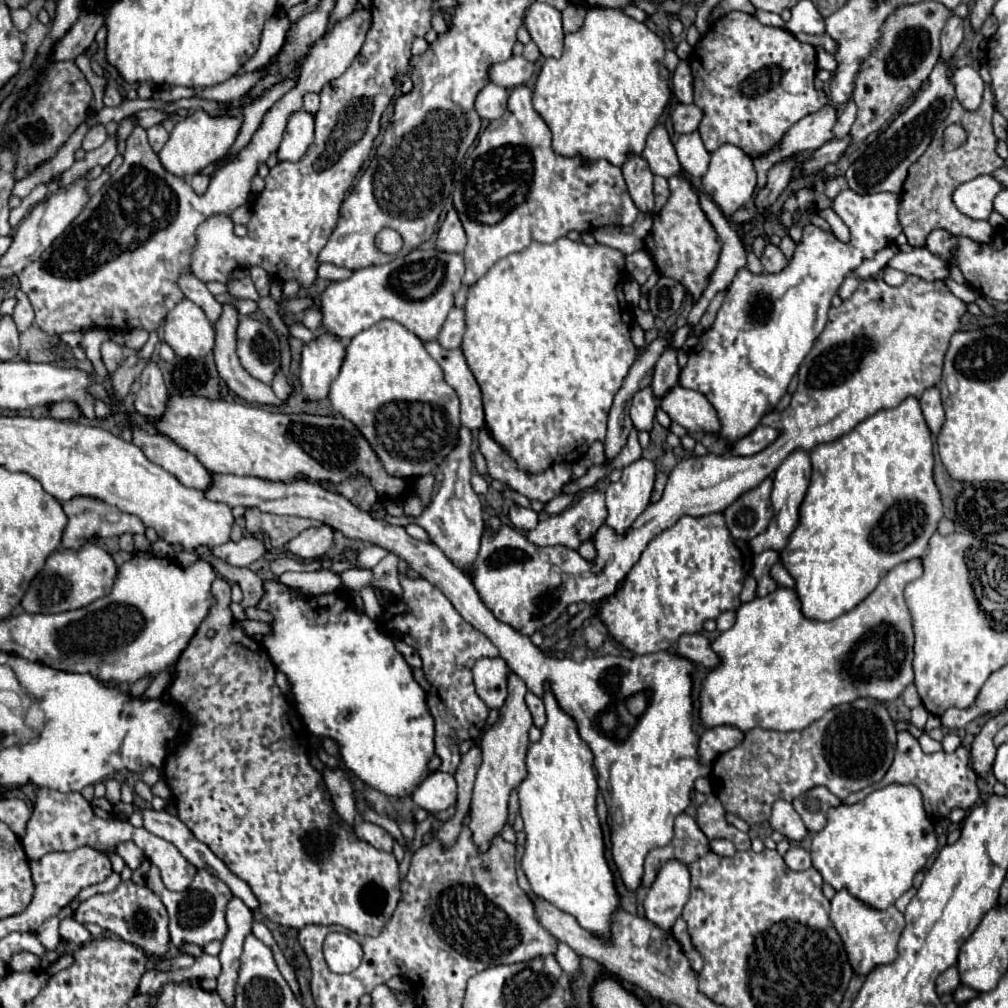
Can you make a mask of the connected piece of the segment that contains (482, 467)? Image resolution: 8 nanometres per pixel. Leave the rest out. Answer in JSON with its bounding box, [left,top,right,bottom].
[471,432,487,476]

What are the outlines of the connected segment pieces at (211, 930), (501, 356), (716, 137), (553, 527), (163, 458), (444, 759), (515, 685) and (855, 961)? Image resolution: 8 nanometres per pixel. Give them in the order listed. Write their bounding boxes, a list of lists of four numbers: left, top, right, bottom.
[[147,866,233,946],[463,238,637,472],[689,12,829,158],[527,492,605,550],[129,421,209,490],[377,560,497,774],[471,674,533,850],[829,890,905,974]]

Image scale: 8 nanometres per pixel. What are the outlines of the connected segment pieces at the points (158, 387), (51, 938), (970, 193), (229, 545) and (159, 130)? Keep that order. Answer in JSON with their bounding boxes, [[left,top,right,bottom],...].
[[135,360,167,418],[37,900,77,950],[953,174,1003,220],[213,536,267,568],[147,124,169,152]]

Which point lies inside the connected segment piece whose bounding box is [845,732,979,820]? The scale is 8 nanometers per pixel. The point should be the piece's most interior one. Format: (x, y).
(945, 780)

